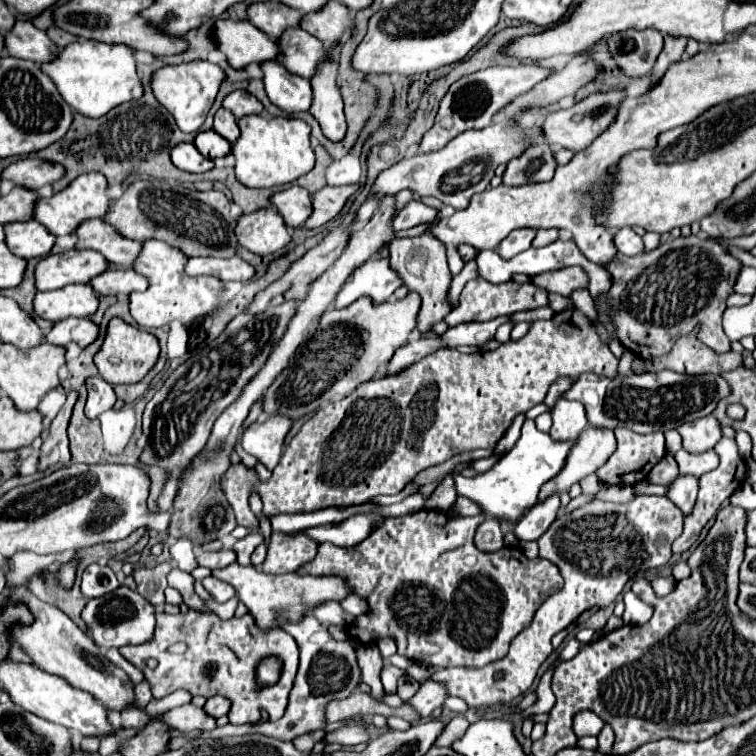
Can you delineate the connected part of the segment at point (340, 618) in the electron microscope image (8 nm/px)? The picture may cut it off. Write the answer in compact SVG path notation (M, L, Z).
M325 601L325 603L319 603L317 607L311 609L311 615L319 619L321 625L335 625L335 623L349 623L351 619L355 619L353 615L347 615L339 603L335 601Z

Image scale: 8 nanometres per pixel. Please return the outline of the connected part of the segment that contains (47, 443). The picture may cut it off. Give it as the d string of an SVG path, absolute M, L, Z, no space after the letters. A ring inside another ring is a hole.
M71 391L67 393L67 401L53 419L47 437L43 437L41 445L41 455L39 455L39 471L45 471L51 465L67 465L71 455L69 455L69 439L67 439L67 423L71 417L71 409L77 401L77 393Z

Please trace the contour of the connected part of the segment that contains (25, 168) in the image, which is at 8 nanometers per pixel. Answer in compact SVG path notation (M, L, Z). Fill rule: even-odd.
M21 159L17 163L11 163L3 173L1 179L9 179L17 185L23 185L31 191L49 185L57 179L61 179L65 169L57 163L41 161L41 159Z

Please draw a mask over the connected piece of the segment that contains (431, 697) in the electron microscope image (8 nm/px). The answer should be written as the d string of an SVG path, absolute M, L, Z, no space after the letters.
M425 681L423 687L419 687L419 691L411 699L407 699L405 703L409 707L413 707L421 717L429 717L435 707L443 705L445 697L447 695L445 695L445 687L443 685L433 683L433 681L429 681L429 683Z

